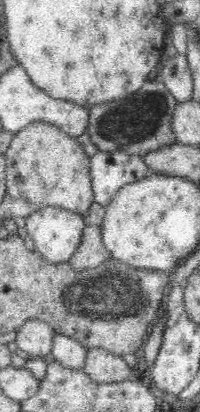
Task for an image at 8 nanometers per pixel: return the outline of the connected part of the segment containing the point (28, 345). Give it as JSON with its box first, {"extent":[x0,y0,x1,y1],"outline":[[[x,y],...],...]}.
{"extent":[16,317,56,359],"outline":[[[37,317],[29,319],[16,331],[17,347],[27,353],[28,356],[41,357],[42,359],[51,356],[56,332],[49,323],[46,323],[46,320]]]}

